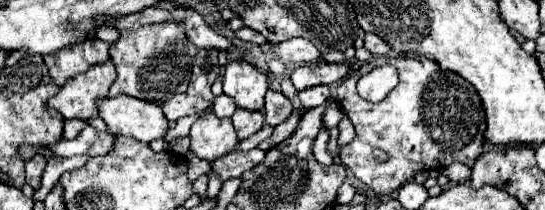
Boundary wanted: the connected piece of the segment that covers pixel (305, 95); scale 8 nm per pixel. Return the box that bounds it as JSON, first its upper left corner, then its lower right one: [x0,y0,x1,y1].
[298,86,330,106]

